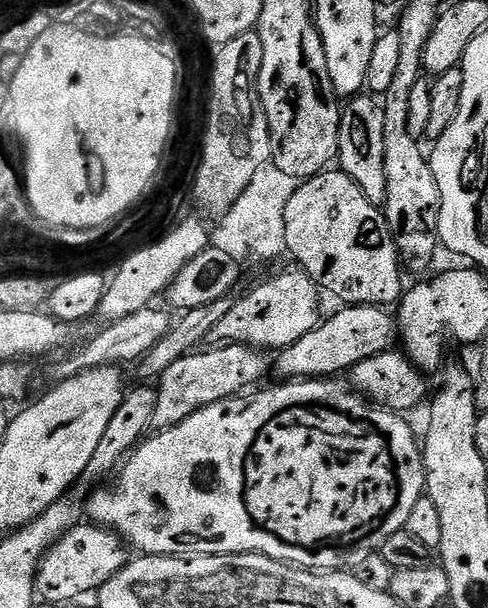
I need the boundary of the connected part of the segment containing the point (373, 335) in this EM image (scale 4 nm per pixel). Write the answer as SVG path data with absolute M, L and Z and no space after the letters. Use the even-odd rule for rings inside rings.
M346 305L334 316L323 318L312 333L304 333L300 341L281 348L272 363L272 371L282 381L329 379L348 373L360 361L391 350L399 342L400 324L387 308L372 305Z

